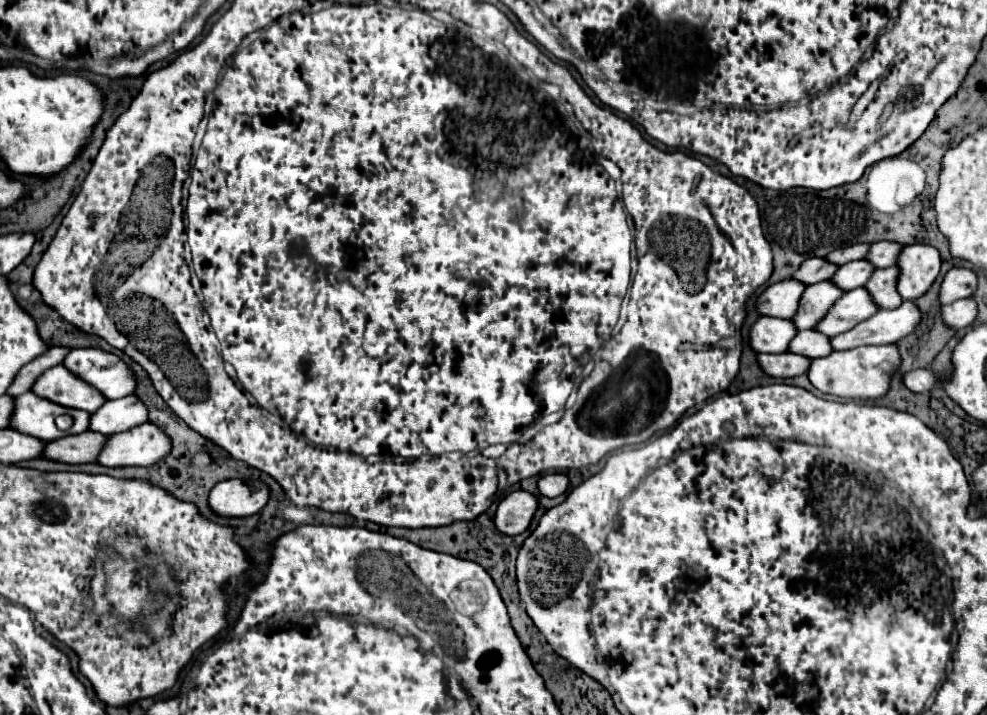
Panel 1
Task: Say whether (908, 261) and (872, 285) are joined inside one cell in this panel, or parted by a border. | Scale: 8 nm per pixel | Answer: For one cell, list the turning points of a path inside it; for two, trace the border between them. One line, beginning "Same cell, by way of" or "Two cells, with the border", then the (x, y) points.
Two cells, with the border (897, 265), (898, 269), (900, 269), (900, 276), (898, 282), (896, 283), (896, 291), (899, 291), (899, 294), (901, 294), (902, 301)

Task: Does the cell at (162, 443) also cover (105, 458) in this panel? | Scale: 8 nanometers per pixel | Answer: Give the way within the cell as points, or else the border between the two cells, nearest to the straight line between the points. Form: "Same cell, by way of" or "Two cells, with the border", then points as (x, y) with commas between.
Same cell, by way of (147, 452)

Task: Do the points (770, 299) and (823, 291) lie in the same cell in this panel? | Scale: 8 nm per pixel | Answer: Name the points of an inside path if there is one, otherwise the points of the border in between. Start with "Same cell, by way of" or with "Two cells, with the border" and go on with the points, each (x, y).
Two cells, with the border (792, 319), (792, 315), (795, 315), (796, 311), (799, 310), (800, 299), (803, 297), (804, 291), (807, 289), (808, 285)

